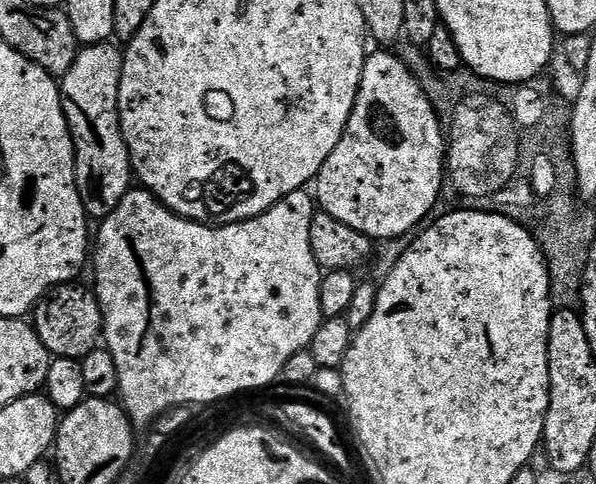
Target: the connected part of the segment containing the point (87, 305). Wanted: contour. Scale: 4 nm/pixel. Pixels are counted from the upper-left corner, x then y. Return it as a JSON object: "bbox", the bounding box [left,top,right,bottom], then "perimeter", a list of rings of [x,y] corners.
{"bbox":[33,283,103,360],"perimeter":[[[78,283],[61,284],[52,288],[33,309],[33,327],[52,357],[64,356],[70,360],[82,360],[96,348],[103,334],[103,312],[94,291],[80,287]]]}

